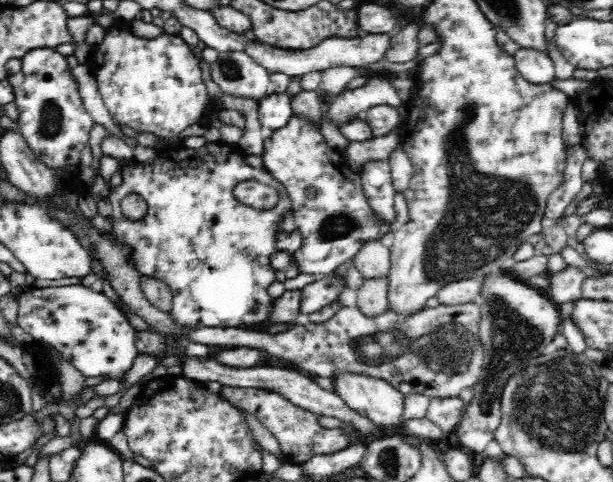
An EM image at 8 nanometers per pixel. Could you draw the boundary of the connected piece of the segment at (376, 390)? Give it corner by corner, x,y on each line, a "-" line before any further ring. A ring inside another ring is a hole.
346,372
332,378
335,385
334,392
356,413
378,423
390,431
400,431
404,420
404,394
396,390
387,380
366,377
362,374

